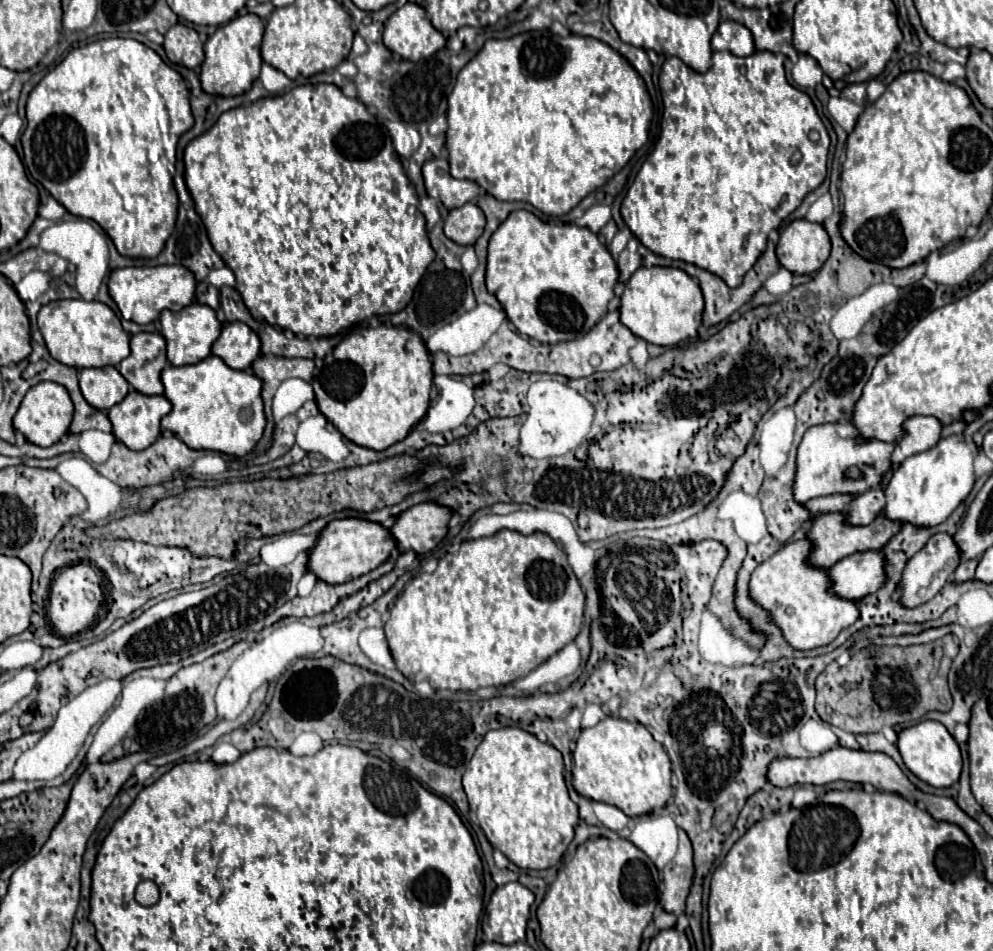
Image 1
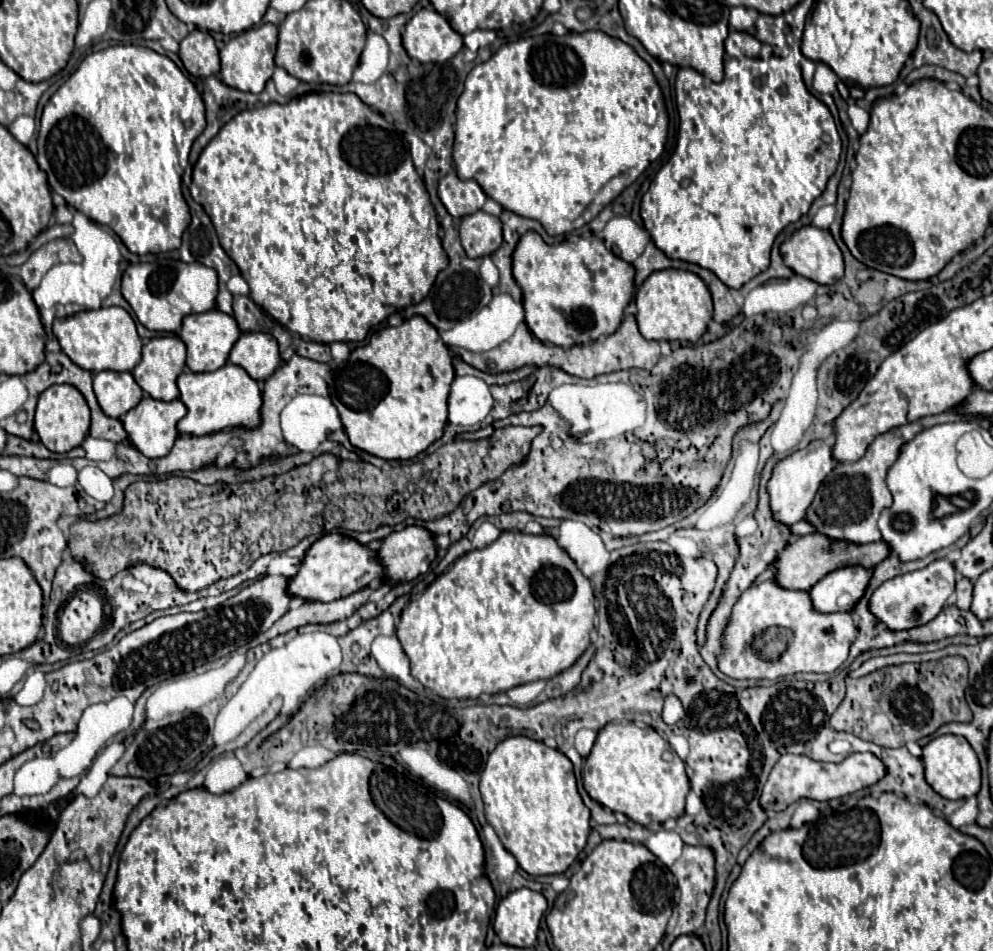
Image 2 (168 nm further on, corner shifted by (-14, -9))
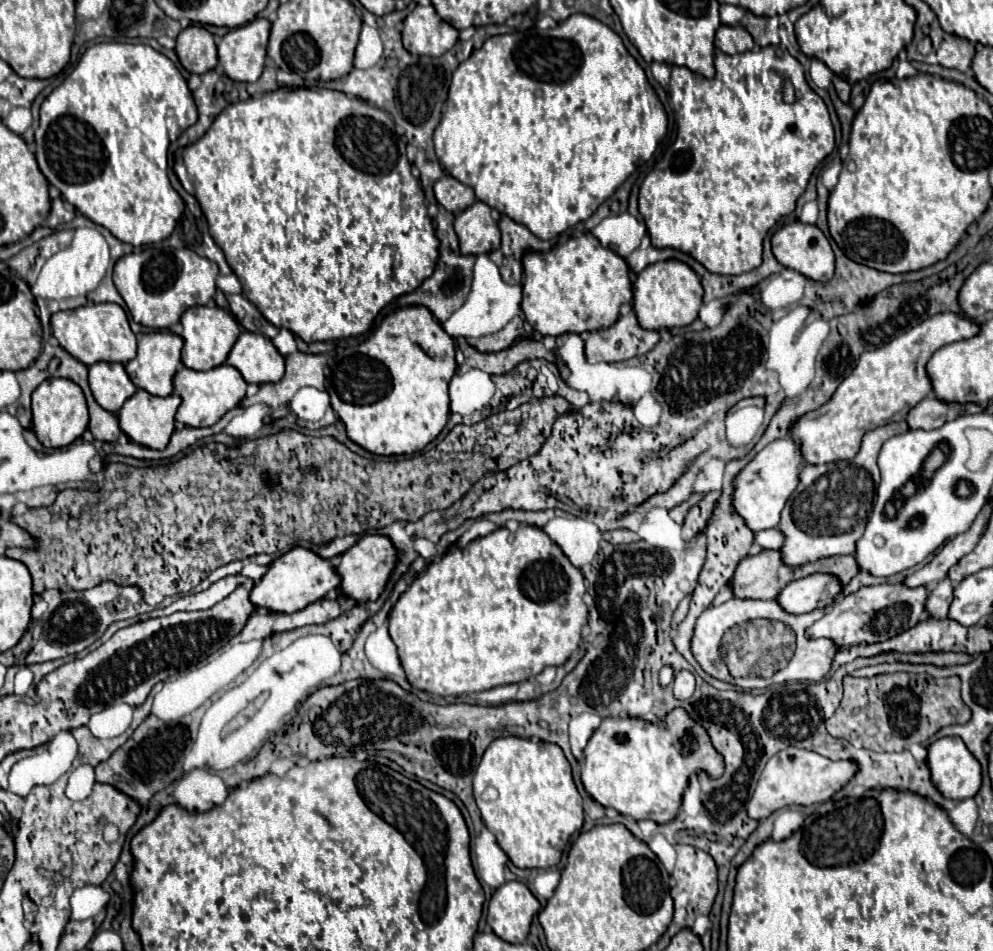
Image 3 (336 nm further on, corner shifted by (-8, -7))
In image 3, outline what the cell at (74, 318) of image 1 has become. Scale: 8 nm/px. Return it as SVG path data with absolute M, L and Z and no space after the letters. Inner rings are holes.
M86 304L76 310L58 312L52 316L52 332L58 344L86 366L96 362L126 364L136 356L136 336L130 330L124 308L118 304Z

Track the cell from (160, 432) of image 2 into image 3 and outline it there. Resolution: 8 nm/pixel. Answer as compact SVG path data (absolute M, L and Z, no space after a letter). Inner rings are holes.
M138 390L132 398L126 400L126 404L122 406L122 410L118 412L118 420L120 420L120 428L124 430L124 434L142 446L148 448L156 448L156 450L164 450L170 442L170 436L174 432L174 414L180 406L180 396L178 394L170 394L170 396L152 396L146 390Z

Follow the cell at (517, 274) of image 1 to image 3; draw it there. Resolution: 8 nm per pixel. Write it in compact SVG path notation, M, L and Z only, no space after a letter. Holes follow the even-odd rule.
M590 232L571 236L549 252L528 252L524 256L522 310L528 326L540 336L566 332L592 332L608 328L618 320L620 306L632 300L628 264L616 252L600 246Z

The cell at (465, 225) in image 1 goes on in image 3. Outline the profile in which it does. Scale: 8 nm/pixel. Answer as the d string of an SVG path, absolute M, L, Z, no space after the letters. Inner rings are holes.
M478 200L456 216L454 230L458 234L462 254L488 254L500 246L500 230L492 220L490 210L492 208L488 204Z

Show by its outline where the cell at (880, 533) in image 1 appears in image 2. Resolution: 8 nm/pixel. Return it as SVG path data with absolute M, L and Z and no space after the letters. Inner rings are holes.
M812 532L808 536L796 536L784 548L784 552L776 560L776 566L778 566L776 580L784 588L810 590L818 580L822 580L826 574L830 574L838 568L852 566L852 564L860 564L864 568L874 568L888 556L890 556L890 548L886 548L884 540L872 542L872 544L850 544L848 540L830 540L828 536L822 536L820 532Z

